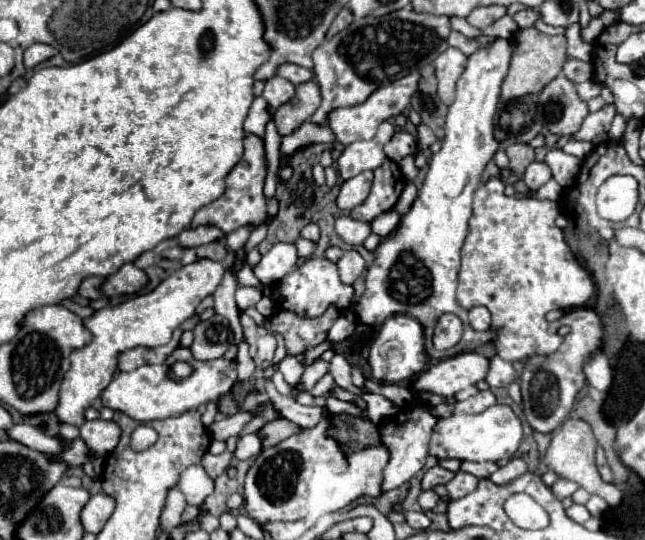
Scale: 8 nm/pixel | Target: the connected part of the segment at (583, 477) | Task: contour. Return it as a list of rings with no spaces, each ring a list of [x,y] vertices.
[[[569,418],[565,420],[555,432],[553,432],[553,438],[551,438],[551,444],[547,448],[547,454],[545,454],[545,464],[557,472],[561,478],[567,478],[567,480],[573,480],[577,482],[581,488],[585,488],[589,494],[597,494],[601,496],[603,500],[607,500],[609,506],[617,506],[621,502],[621,490],[615,486],[615,484],[609,484],[605,482],[599,472],[597,472],[597,466],[595,466],[595,450],[597,450],[597,440],[593,436],[593,430],[591,426],[581,420],[581,418]]]

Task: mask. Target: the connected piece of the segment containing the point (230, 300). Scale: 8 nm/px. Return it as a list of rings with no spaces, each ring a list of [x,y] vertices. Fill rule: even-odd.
[[[239,248],[239,250],[235,252],[233,260],[229,262],[229,266],[227,266],[227,270],[225,270],[225,276],[223,276],[221,284],[219,284],[219,288],[217,288],[215,294],[213,294],[213,298],[215,298],[213,310],[215,310],[215,314],[225,316],[225,318],[233,324],[235,342],[239,342],[241,336],[243,336],[241,324],[239,324],[239,308],[237,308],[237,304],[235,304],[235,290],[237,290],[237,272],[243,268],[245,258],[247,258],[245,248]]]

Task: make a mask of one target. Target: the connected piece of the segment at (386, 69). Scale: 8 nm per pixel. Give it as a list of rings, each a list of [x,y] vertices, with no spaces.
[[[405,6],[383,18],[353,20],[349,28],[325,40],[315,52],[315,80],[321,88],[321,106],[311,116],[313,124],[327,126],[329,112],[343,106],[363,104],[377,88],[393,80],[399,80],[423,66],[435,62],[447,46],[447,34],[451,32],[447,16],[435,16],[427,12],[415,12],[413,6]]]

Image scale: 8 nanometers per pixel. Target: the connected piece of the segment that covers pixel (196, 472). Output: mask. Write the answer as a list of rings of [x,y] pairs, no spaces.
[[[193,464],[181,472],[177,488],[185,494],[187,504],[201,506],[203,500],[213,494],[213,478],[205,472],[201,464]]]

